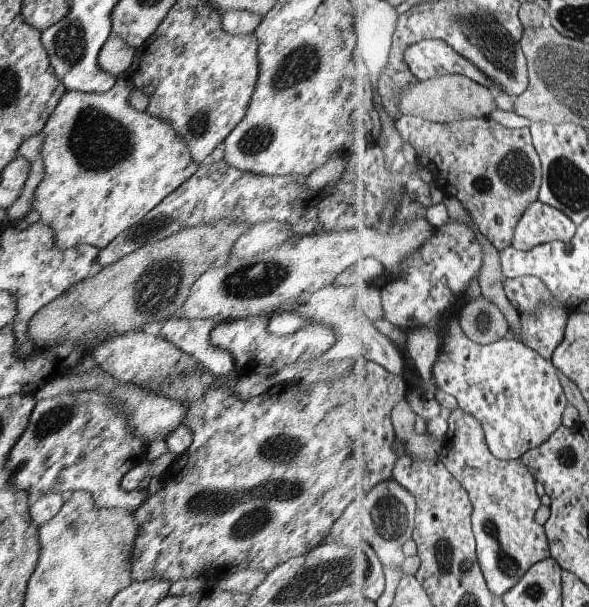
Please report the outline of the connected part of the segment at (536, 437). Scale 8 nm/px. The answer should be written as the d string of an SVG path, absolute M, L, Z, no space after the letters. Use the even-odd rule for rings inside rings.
M453 316L445 328L440 355L433 367L438 388L451 394L464 411L479 419L486 430L486 439L491 452L503 460L520 459L531 449L541 446L563 424L563 412L569 400L562 385L558 368L535 349L513 338L505 338L490 345L480 345L471 340Z

